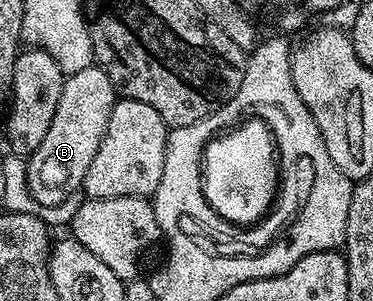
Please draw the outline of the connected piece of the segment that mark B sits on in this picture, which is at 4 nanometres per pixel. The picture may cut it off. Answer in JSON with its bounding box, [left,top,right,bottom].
[26,65,117,207]

